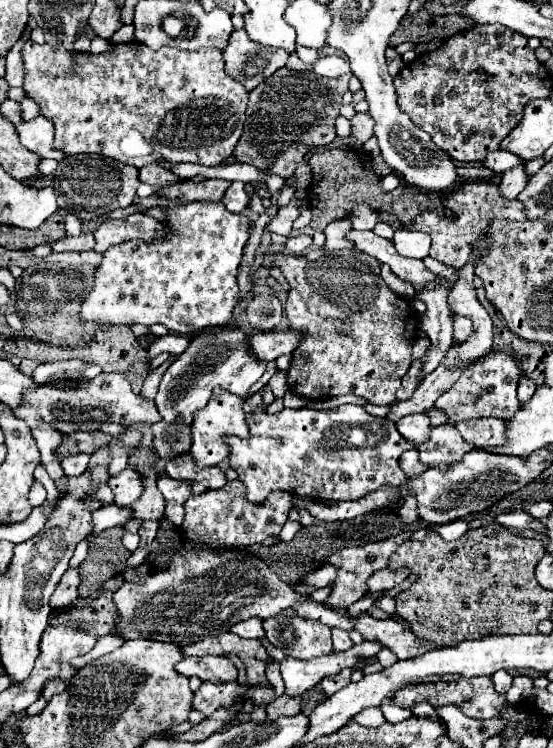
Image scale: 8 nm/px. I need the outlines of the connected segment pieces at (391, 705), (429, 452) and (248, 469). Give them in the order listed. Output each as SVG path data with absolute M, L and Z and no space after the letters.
M390 694L390 696L386 696L386 698L382 700L380 708L382 708L382 712L384 712L384 718L386 718L388 722L392 722L392 724L400 722L400 716L412 716L412 712L410 712L410 710L400 708L400 706L394 702L394 696L392 696L392 694Z
M442 424L430 430L430 438L418 446L420 460L426 466L448 466L470 452L470 444L456 432L454 426Z
M342 404L338 408L326 410L284 408L278 414L258 410L246 414L246 420L250 436L244 440L236 436L226 436L224 442L230 446L228 464L238 472L238 480L246 488L246 500L252 504L262 504L274 490L284 490L294 496L312 500L330 500L330 502L360 500L370 492L376 492L384 486L400 486L406 480L406 474L402 472L398 460L402 452L412 450L414 444L404 440L404 436L400 436L392 420L372 416L362 406Z

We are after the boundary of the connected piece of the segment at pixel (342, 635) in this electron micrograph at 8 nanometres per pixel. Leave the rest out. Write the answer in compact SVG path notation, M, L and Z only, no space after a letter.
M332 628L332 642L334 642L336 652L342 652L342 650L348 650L348 648L354 646L354 642L348 636L348 632L340 630L340 628Z

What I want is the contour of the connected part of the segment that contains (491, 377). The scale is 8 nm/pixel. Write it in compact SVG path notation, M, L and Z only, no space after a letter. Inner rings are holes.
M490 352L488 356L480 358L480 362L476 360L476 364L470 364L468 368L464 368L460 380L446 394L442 394L434 406L444 410L452 422L476 420L486 416L506 420L508 416L514 416L516 408L520 406L516 398L518 378L520 378L520 368L514 356L506 352Z

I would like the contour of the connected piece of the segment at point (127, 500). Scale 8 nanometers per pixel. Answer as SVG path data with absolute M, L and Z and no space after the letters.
M126 468L118 476L110 478L108 486L112 488L114 500L116 500L118 506L128 506L128 504L132 504L142 494L140 474L134 472L132 468Z

